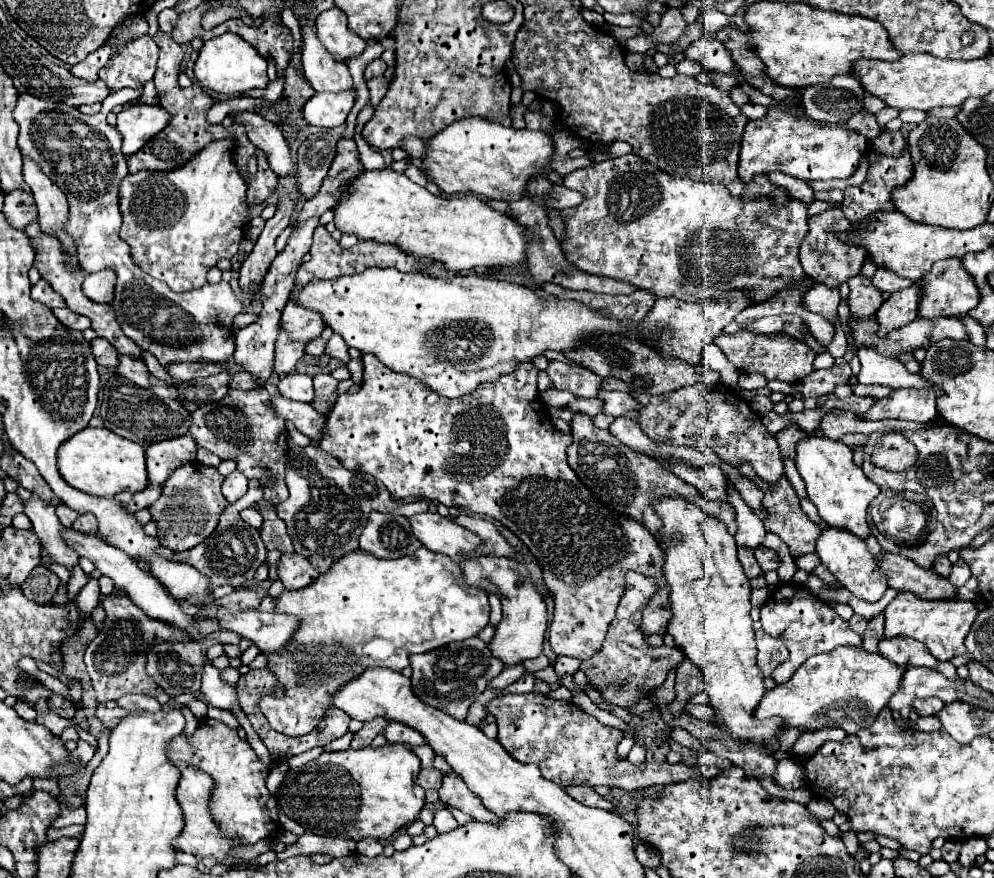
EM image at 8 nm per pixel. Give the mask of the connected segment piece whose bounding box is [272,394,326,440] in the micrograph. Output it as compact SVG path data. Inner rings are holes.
M280 394L276 398L272 398L272 404L274 404L274 410L278 412L278 416L294 422L296 430L302 432L304 436L308 436L312 440L322 440L326 436L326 416L316 412L312 404L286 400Z

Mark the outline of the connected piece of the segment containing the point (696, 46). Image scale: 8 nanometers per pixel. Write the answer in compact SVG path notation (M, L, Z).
M702 36L700 40L692 42L684 56L690 60L698 60L706 70L716 70L724 74L734 74L736 70L736 64L732 62L724 42L712 36Z

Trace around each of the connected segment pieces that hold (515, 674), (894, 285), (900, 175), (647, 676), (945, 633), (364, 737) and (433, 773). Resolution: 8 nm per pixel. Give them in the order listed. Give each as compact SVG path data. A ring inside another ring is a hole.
M518 664L518 666L510 666L510 668L504 668L492 682L490 682L490 688L492 690L504 690L506 686L514 684L520 676L524 674L524 666Z
M876 270L874 278L872 278L872 284L880 290L880 292L898 292L898 290L904 290L908 288L912 282L906 280L906 278L900 278L900 276L894 276L894 272L882 272L882 270Z
M902 152L896 158L890 156L882 156L878 158L874 164L870 164L868 174L862 186L847 187L844 190L844 200L842 200L842 212L850 222L858 222L864 220L866 216L870 216L876 210L894 210L892 200L890 200L890 192L898 186L898 184L906 184L910 180L912 174L912 160L910 160L910 152Z
M636 572L626 574L626 590L620 598L616 618L612 620L612 624L606 632L602 650L598 654L594 654L592 658L582 660L582 664L580 664L580 670L586 674L592 688L596 688L608 704L630 708L638 700L648 698L652 690L656 690L658 686L664 684L664 680L668 676L668 668L676 668L684 658L680 648L650 646L646 642L646 636L640 630L642 610L652 600L652 596L658 592L656 584L658 584L656 578L636 574Z
M900 592L884 610L884 636L886 638L912 638L930 650L930 654L940 660L952 660L954 656L960 656L966 652L964 638L970 632L970 626L974 622L978 612L974 612L974 604L966 600L922 600L914 596L912 592Z
M374 718L370 722L364 722L362 730L354 734L352 742L350 742L350 748L364 748L364 746L370 746L370 742L382 732L382 728L388 724L388 720L382 720L382 718Z
M436 768L420 770L418 784L422 784L422 788L426 788L426 790L438 790L442 786L442 774Z

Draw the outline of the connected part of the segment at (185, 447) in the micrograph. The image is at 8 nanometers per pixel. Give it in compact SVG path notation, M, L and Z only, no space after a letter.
M180 436L174 440L164 440L158 444L150 444L146 448L146 472L148 486L134 494L134 498L126 504L128 512L138 512L148 508L162 494L162 484L174 472L174 468L196 460L196 442L192 436Z

